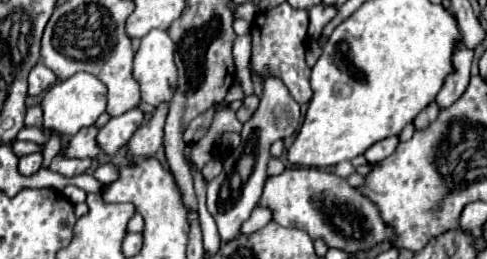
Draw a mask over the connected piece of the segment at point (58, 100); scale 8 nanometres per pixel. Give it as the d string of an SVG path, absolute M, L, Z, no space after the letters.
M77 73L77 75L69 77L67 81L55 83L47 91L47 95L41 103L41 107L43 107L43 127L55 129L59 135L71 137L79 129L91 127L97 121L97 117L105 111L105 105L107 105L107 87L97 77L93 77L89 73Z

